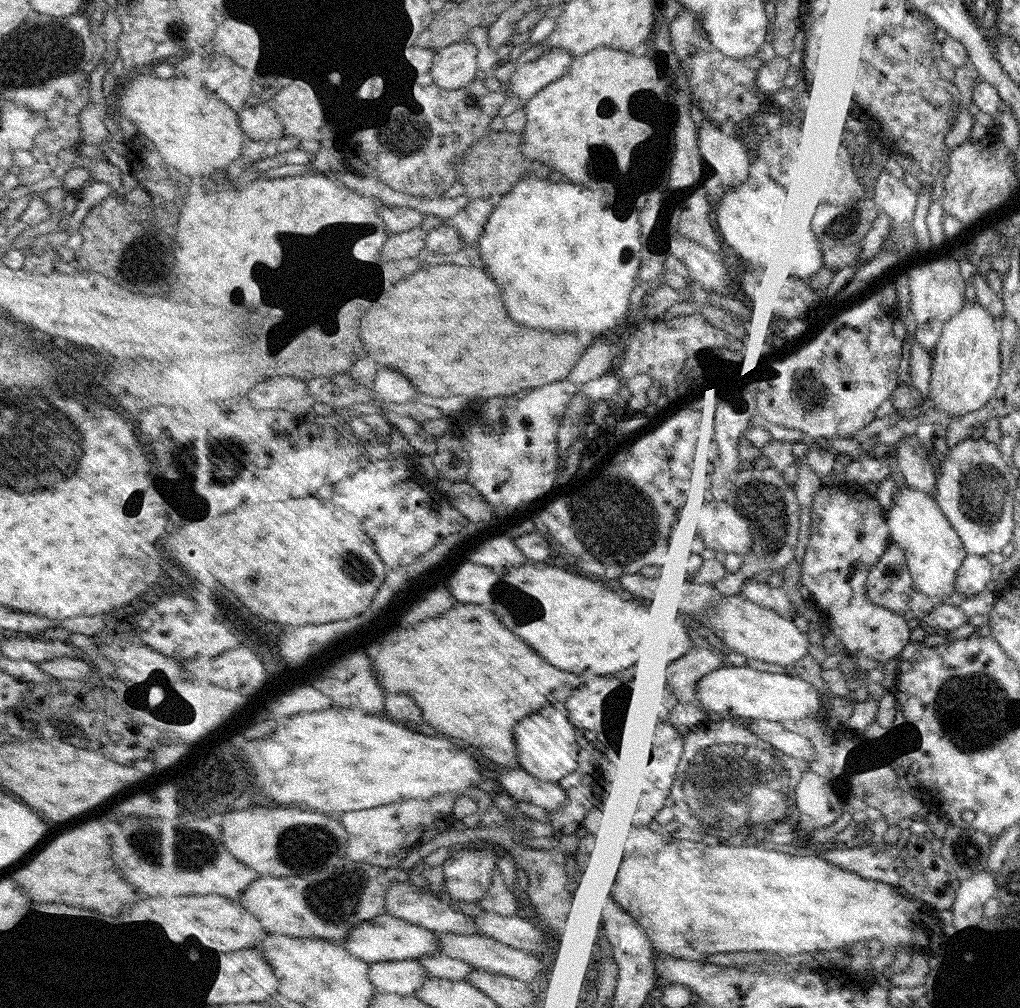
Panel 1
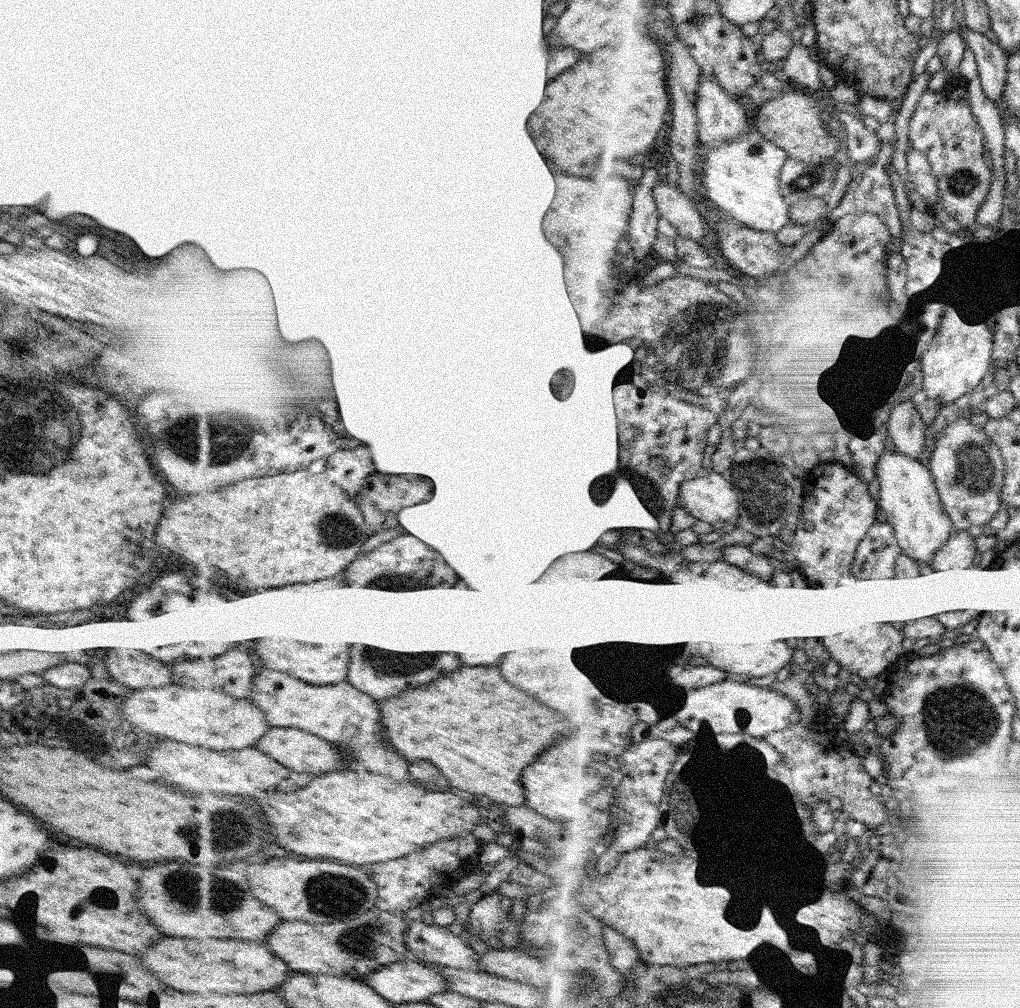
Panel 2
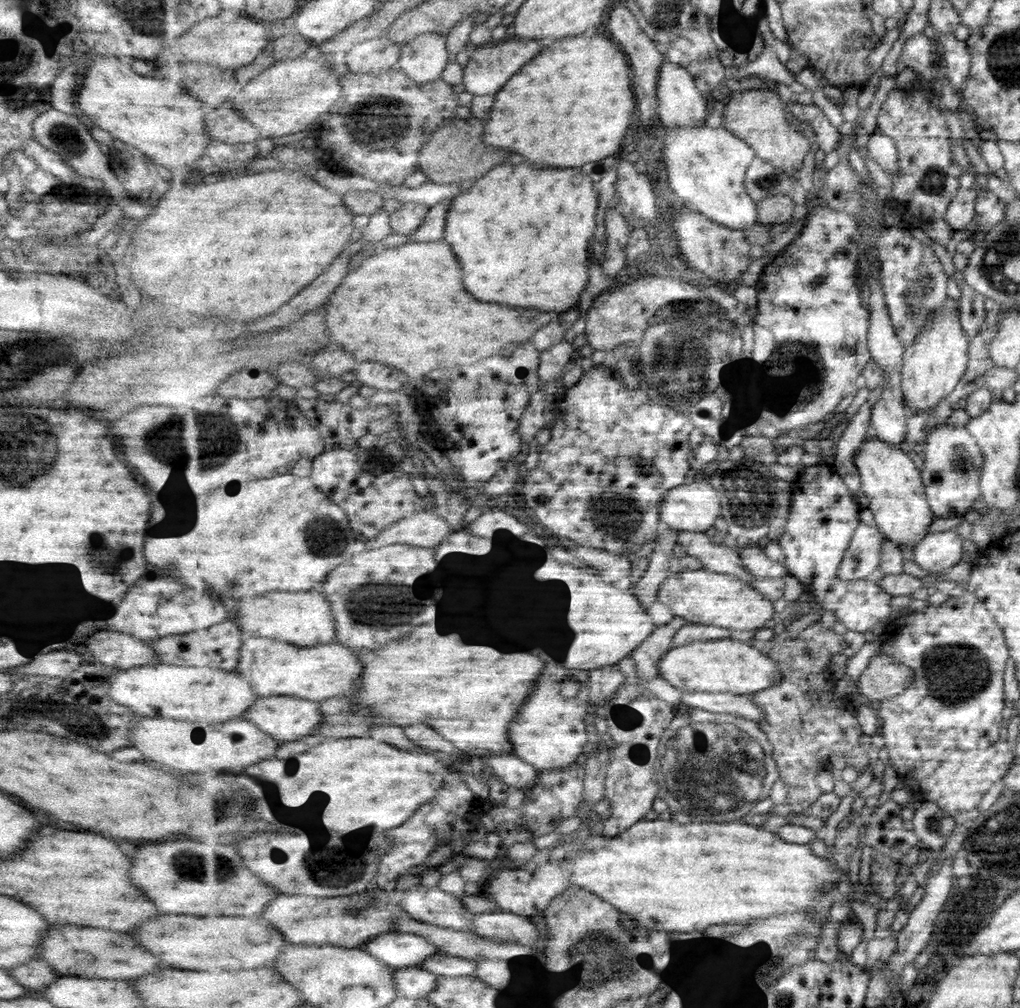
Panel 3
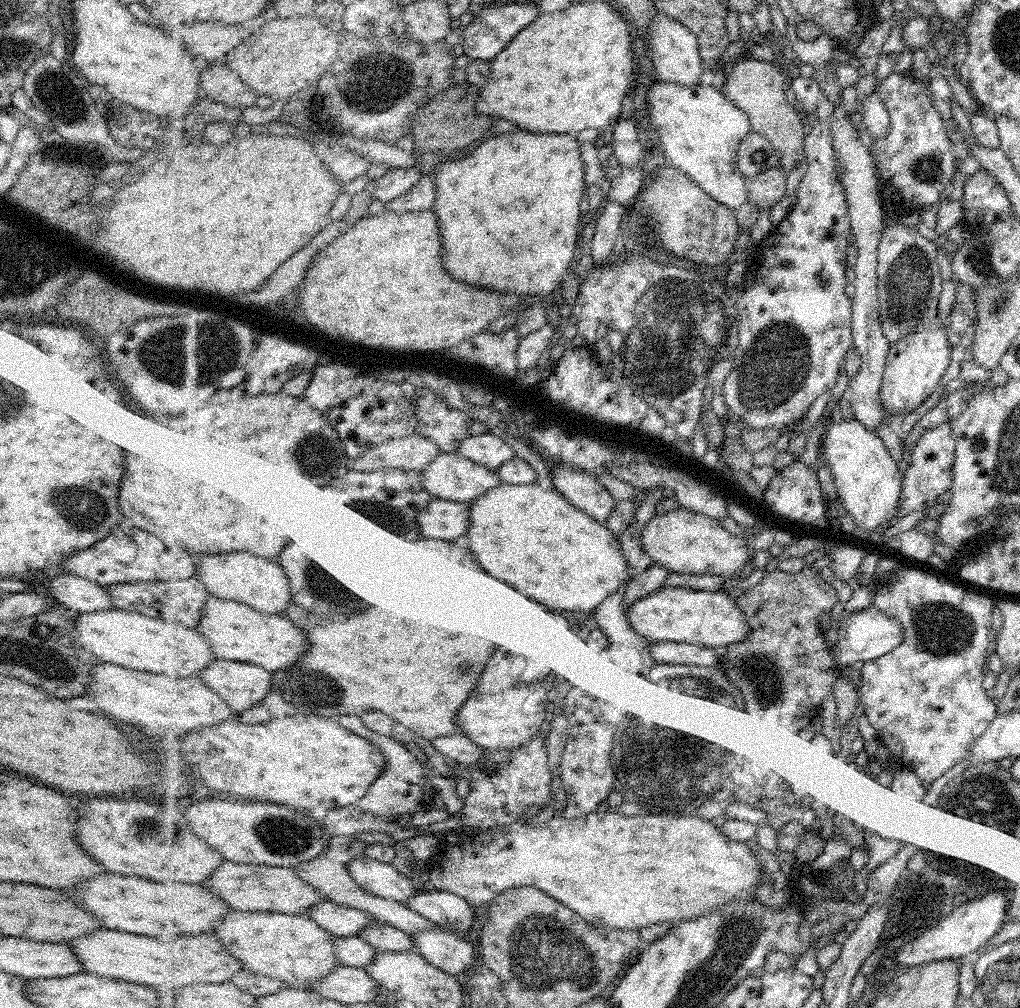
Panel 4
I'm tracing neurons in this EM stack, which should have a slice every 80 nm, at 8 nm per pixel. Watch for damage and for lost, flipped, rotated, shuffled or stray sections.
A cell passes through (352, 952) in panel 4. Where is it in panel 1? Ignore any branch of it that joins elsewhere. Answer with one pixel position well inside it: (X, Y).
(404, 978)

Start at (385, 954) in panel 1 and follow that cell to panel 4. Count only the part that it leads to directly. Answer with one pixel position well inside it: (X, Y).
(343, 921)

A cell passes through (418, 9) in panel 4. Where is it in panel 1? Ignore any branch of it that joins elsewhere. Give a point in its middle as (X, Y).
(456, 66)

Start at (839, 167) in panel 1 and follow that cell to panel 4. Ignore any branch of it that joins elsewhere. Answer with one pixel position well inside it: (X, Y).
(758, 87)

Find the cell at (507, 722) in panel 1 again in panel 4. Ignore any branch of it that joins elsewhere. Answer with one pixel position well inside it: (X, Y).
(403, 659)

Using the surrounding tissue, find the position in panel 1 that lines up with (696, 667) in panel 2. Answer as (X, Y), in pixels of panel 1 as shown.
(703, 646)

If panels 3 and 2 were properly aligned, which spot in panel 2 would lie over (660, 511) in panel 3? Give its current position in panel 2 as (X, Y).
(670, 501)

